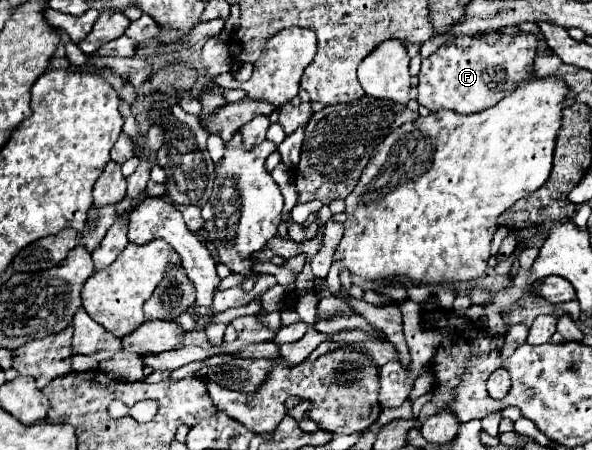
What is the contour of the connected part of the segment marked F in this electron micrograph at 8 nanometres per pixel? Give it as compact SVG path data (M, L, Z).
M521 32L519 36L507 36L507 34L485 34L485 36L473 36L473 38L457 38L457 40L471 40L469 46L442 45L434 54L424 59L418 74L418 103L431 112L437 110L453 110L459 114L473 114L481 112L485 108L495 106L501 98L511 94L521 82L529 80L533 74L533 58L537 48L537 38L533 34Z

